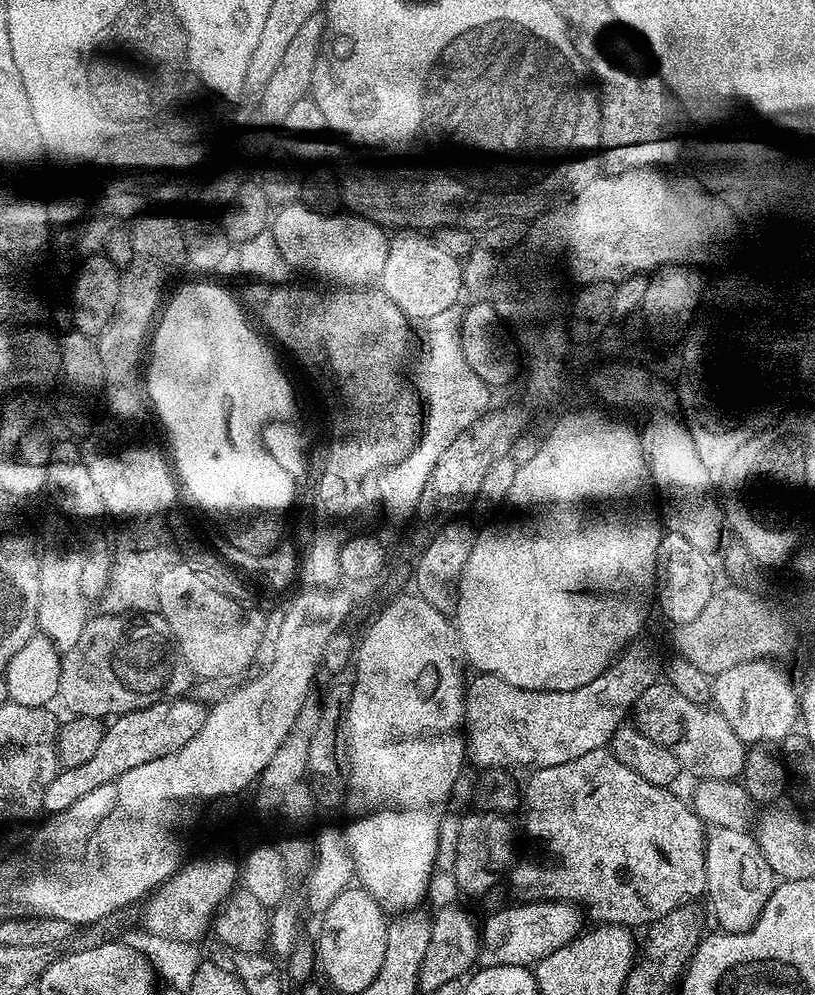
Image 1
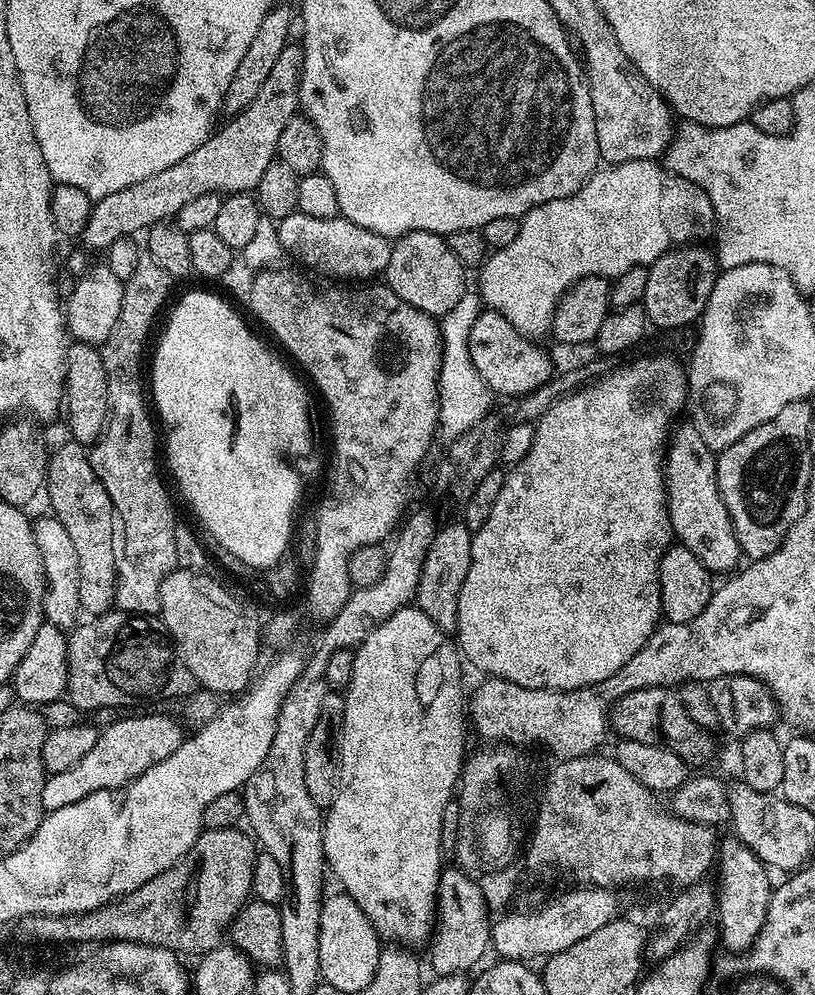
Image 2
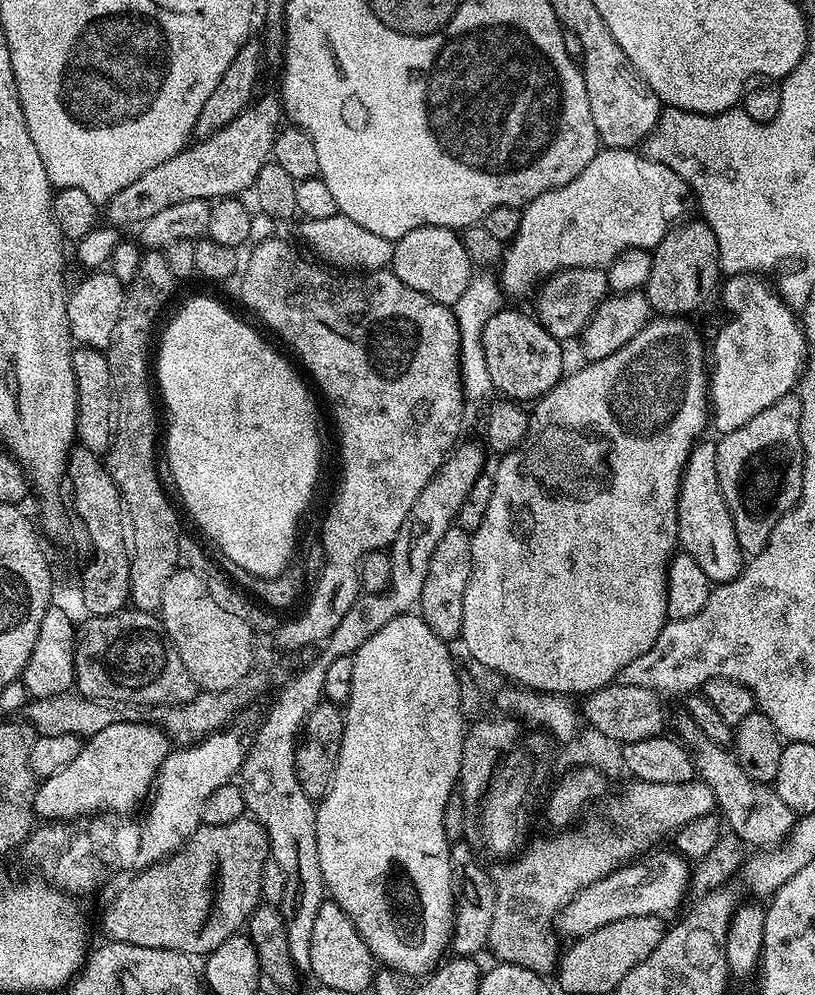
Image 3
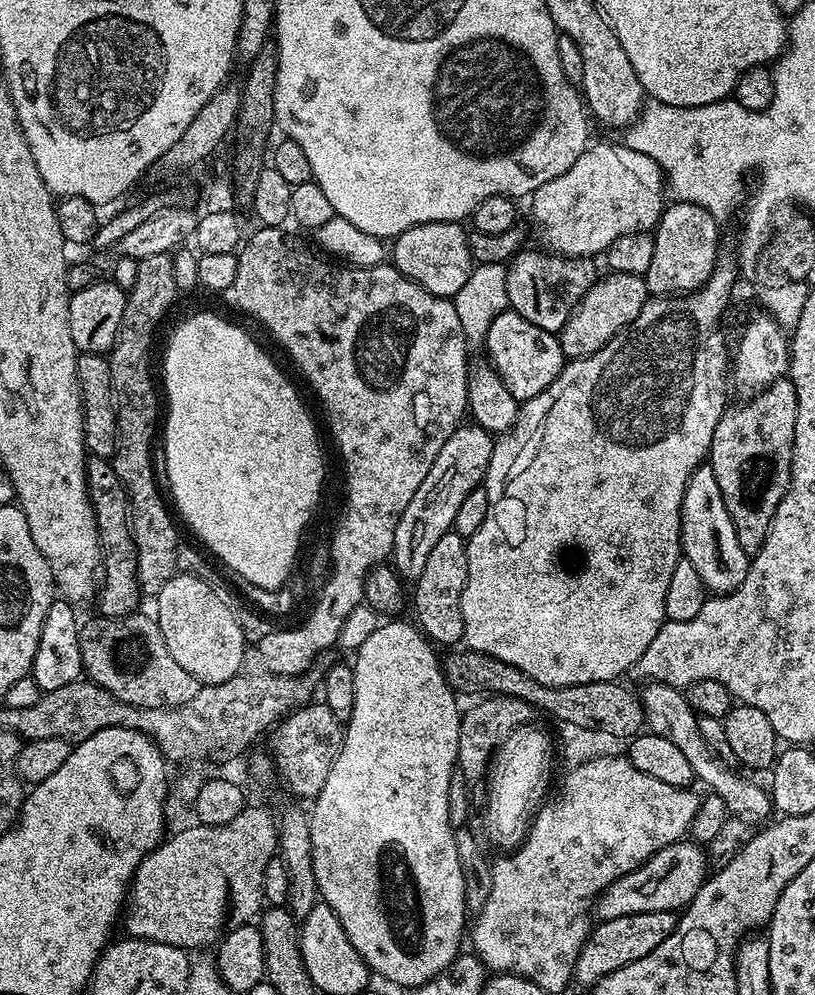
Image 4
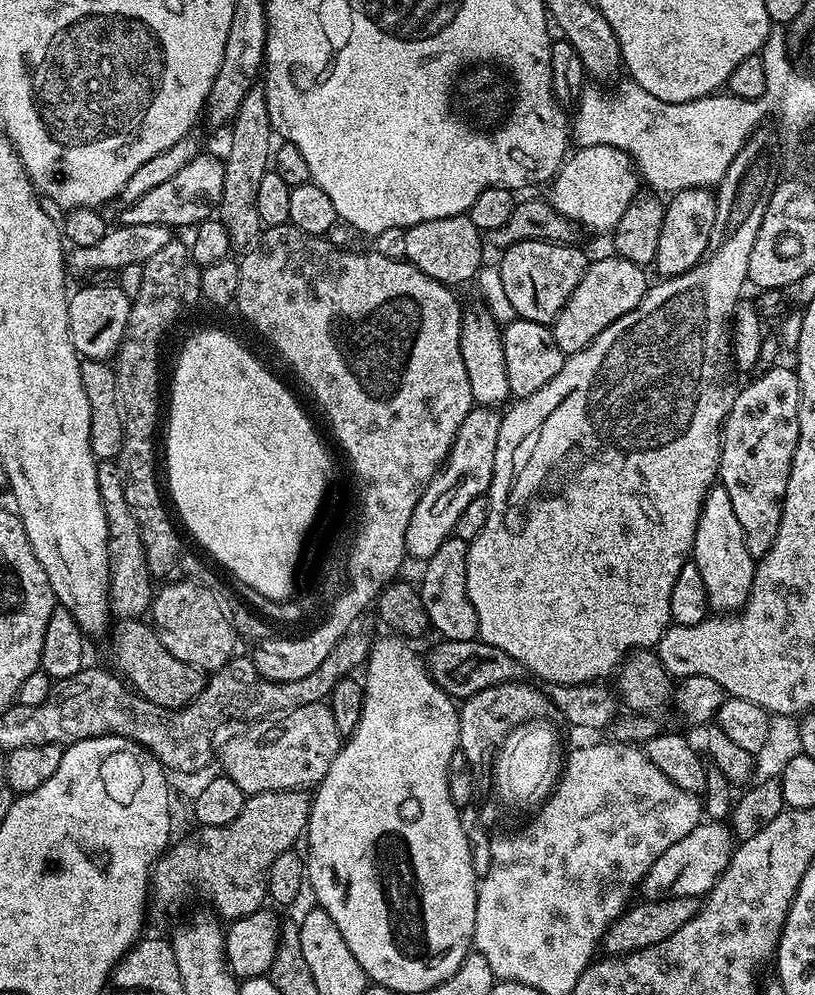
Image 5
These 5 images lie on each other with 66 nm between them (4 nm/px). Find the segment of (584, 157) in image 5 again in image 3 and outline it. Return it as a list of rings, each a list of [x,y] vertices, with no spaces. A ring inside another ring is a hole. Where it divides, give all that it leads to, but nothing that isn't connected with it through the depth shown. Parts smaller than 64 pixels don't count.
[[[627,148],[597,151],[596,157],[566,186],[538,194],[538,198],[523,205],[516,239],[507,245],[498,268],[500,287],[509,297],[531,293],[537,281],[562,268],[598,268],[611,264],[614,257],[631,248],[656,249],[668,229],[681,219],[680,211],[690,200],[690,189],[670,166],[638,153]]]

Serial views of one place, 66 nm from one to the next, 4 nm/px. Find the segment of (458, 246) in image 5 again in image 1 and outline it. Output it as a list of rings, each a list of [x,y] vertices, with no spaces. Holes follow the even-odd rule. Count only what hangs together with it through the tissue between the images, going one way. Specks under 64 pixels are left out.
[[[400,230],[388,242],[386,266],[382,266],[379,287],[402,310],[409,321],[436,322],[447,317],[465,291],[461,261],[450,258],[433,243],[431,235],[420,230]]]

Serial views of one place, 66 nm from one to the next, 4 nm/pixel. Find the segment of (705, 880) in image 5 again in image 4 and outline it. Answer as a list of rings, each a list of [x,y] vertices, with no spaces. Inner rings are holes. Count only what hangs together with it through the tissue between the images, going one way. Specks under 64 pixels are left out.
[[[677,842],[658,850],[645,864],[639,864],[630,874],[620,876],[594,901],[597,921],[622,918],[626,914],[675,912],[688,907],[710,872],[710,860],[705,849],[696,842]]]

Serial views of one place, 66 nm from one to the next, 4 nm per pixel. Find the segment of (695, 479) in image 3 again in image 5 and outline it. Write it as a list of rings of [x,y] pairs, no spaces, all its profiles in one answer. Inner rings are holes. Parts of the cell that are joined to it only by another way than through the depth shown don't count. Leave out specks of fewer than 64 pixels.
[[[719,486],[708,489],[700,504],[700,517],[692,542],[691,563],[698,566],[702,582],[706,582],[708,606],[716,614],[735,614],[743,608],[754,582],[756,564],[750,550],[746,550],[744,531],[734,518],[734,506],[730,506],[730,494]]]

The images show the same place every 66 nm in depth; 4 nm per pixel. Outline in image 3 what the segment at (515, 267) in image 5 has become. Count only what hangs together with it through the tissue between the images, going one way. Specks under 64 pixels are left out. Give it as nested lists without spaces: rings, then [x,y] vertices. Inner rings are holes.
[[[603,267],[562,268],[559,272],[549,275],[535,289],[536,309],[534,309],[534,315],[541,326],[556,340],[569,342],[568,340],[573,339],[572,341],[575,341],[583,333],[592,315],[596,313],[597,306],[607,300],[609,295],[608,273]]]

